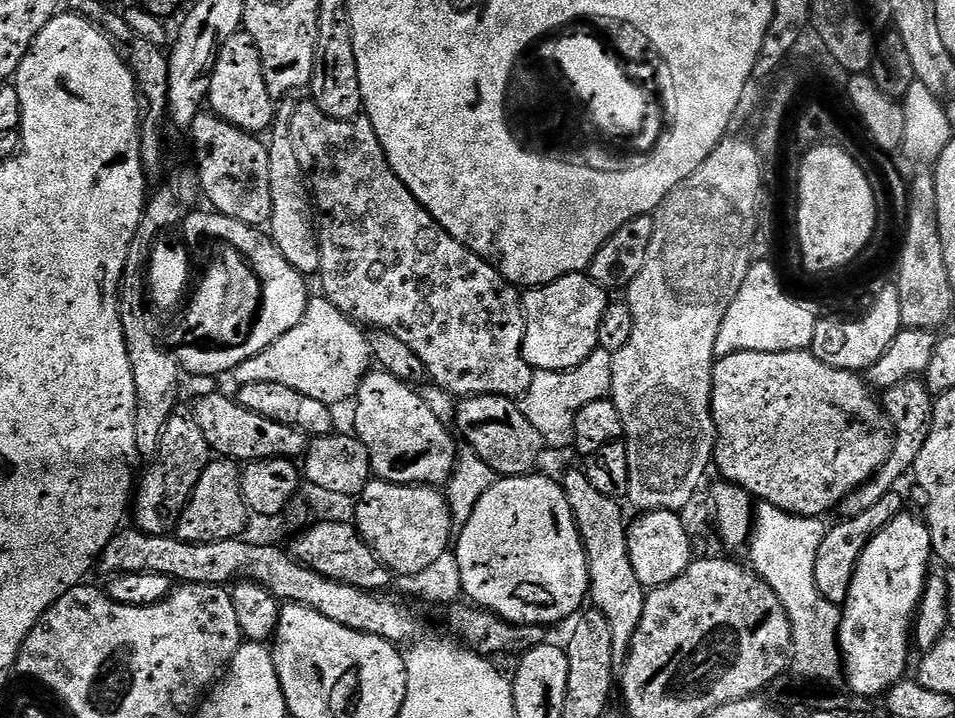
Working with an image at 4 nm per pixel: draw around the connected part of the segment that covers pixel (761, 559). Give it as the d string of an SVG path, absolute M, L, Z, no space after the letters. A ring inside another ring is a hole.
M761 503L754 512L754 539L751 567L778 594L778 602L788 611L792 627L794 668L809 681L832 682L842 672L840 654L841 609L822 598L814 582L814 558L826 531L823 519L815 516L791 516L773 504ZM809 676L809 677L808 677ZM828 680L828 681L824 681Z

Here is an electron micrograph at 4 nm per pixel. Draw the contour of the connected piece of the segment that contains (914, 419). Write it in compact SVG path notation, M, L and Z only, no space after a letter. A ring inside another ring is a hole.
M913 378L898 382L898 386L890 386L883 389L882 403L892 418L894 429L894 439L892 449L888 455L888 460L870 477L861 488L855 488L841 504L838 505L838 512L841 517L857 516L863 514L865 510L870 510L870 506L882 502L886 494L890 494L897 487L896 483L904 475L911 473L916 466L918 454L922 454L922 446L926 446L926 438L930 438L930 430L934 422L934 397L928 391L928 385L923 379Z

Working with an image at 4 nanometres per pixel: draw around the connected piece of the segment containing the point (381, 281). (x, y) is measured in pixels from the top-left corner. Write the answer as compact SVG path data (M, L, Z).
M305 102L292 112L292 121L286 124L286 130L294 142L294 151L298 154L298 166L302 166L306 183L310 189L311 199L314 201L314 219L318 225L318 243L320 245L320 271L318 279L324 287L323 299L328 300L344 316L355 320L361 326L369 329L381 328L390 334L395 334L401 342L406 342L418 358L422 358L422 366L426 366L428 380L445 388L457 398L466 396L506 396L519 398L530 390L533 368L528 365L524 357L524 306L521 293L517 285L508 281L494 266L490 266L478 254L474 254L462 242L458 242L436 221L432 215L410 194L410 190L394 174L386 154L382 150L382 142L378 134L374 134L374 126L367 116L361 114L354 120L330 118L317 104Z

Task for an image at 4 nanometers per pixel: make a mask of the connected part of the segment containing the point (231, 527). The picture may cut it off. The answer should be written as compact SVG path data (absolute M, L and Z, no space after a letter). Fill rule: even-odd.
M216 458L209 462L206 470L202 470L202 478L198 478L198 486L194 486L194 494L190 494L190 502L178 518L174 533L177 540L205 544L235 540L245 535L244 527L248 524L250 513L240 492L240 474L241 469L231 460Z

